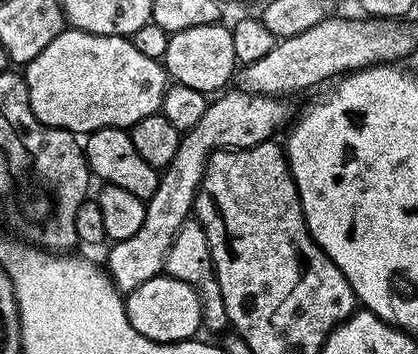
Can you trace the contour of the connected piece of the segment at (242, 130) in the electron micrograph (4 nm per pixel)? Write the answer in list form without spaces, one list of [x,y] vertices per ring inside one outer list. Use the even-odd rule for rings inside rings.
[[[228,90],[209,103],[206,114],[198,118],[198,126],[181,135],[174,162],[170,162],[160,172],[158,190],[154,190],[154,194],[144,205],[146,218],[142,218],[142,227],[136,233],[130,234],[130,238],[115,241],[108,252],[106,271],[121,293],[133,292],[138,286],[142,286],[142,282],[150,282],[150,278],[164,272],[164,257],[167,256],[184,221],[193,215],[196,191],[200,188],[212,153],[233,148],[249,148],[271,141],[275,137],[272,135],[284,123],[289,123],[287,102],[287,99],[278,96],[259,96]]]

